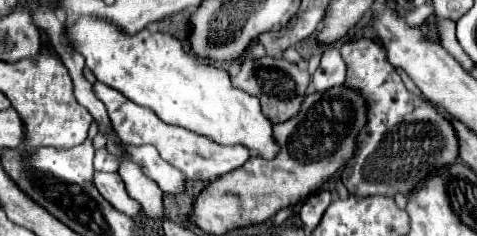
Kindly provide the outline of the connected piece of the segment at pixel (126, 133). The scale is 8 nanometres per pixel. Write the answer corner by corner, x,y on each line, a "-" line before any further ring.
95,82
93,90
95,90
95,96
107,106
113,130
117,132
117,136
123,144
129,144
129,146
151,144
151,146
155,146
159,156
163,160
167,160
171,166
175,166
177,170
181,170
187,180
209,182
209,176
223,176
223,174
243,166
249,158
249,150
245,146
219,146
217,142
203,138
201,134
195,134
195,132
179,128
179,126
165,124
155,116
155,112
151,112
149,108
137,106
135,102
127,100
121,92
115,92
113,88
109,88
107,84

